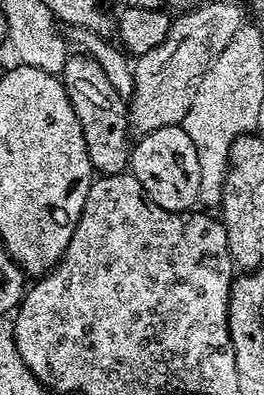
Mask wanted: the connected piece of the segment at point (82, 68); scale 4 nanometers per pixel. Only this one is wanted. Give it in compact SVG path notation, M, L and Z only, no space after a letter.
M69 55L59 76L65 84L80 126L83 127L88 158L91 159L94 170L104 176L122 173L128 168L131 156L131 141L128 141L129 135L131 136L128 102L116 93L114 84L107 79L106 72L99 67L96 59L90 55L82 56Z

